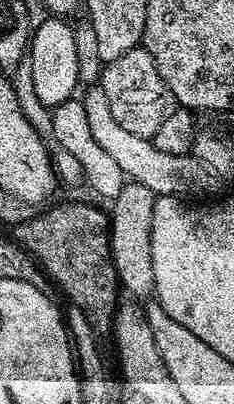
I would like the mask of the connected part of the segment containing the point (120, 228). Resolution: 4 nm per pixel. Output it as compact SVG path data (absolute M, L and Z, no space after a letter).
M126 182L112 199L110 217L110 253L116 266L119 285L134 296L149 297L154 291L152 274L152 210L156 195L147 186Z

